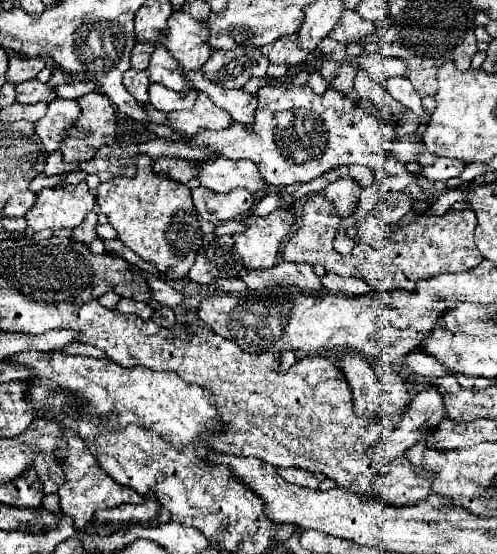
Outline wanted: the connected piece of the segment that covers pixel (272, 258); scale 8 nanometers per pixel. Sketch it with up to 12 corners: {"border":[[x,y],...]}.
{"border":[[276,209],[246,215],[246,231],[232,235],[248,269],[278,263],[294,213]]}

